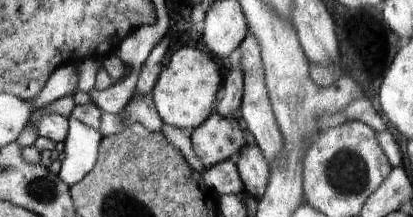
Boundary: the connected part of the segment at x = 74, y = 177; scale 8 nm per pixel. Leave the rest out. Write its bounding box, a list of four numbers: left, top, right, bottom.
[58,115,103,187]

